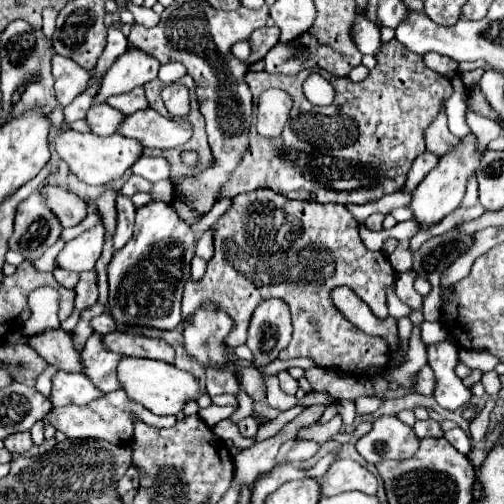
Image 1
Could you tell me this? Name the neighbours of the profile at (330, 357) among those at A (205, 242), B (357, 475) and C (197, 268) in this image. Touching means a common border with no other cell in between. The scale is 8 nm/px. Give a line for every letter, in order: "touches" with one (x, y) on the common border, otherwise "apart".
A: touches (213, 243)
B: apart
C: touches (202, 275)

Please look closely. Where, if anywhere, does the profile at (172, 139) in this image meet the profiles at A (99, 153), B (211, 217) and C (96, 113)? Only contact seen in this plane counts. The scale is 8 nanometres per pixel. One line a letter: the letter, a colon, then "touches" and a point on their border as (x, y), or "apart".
A: touches (133, 139)
B: apart
C: touches (121, 124)

